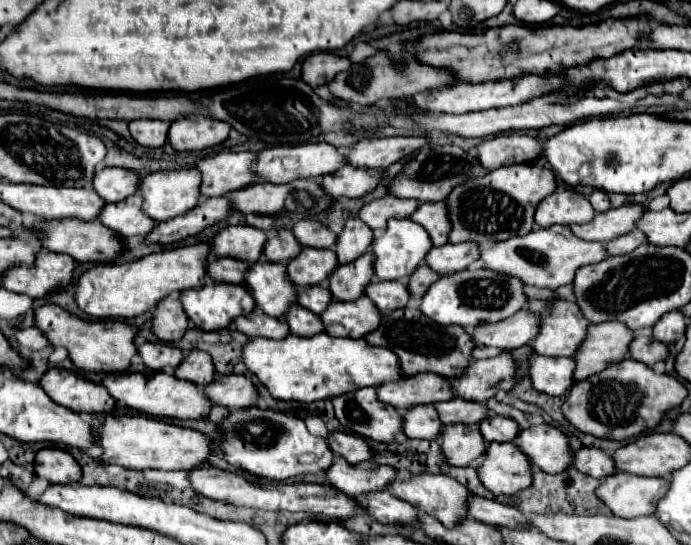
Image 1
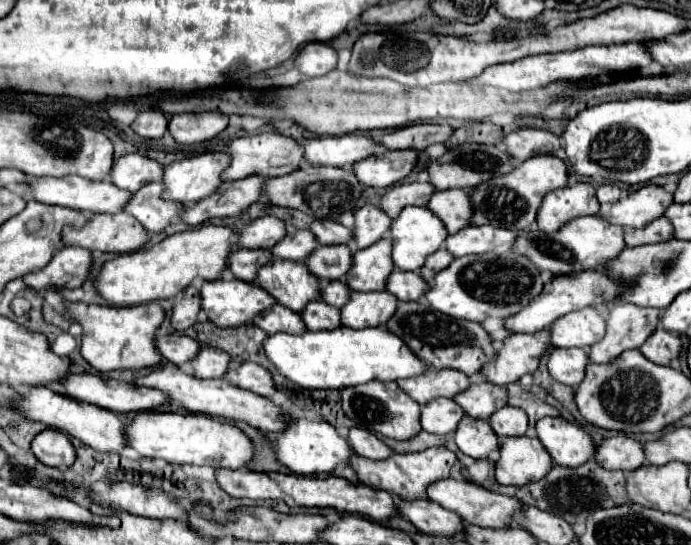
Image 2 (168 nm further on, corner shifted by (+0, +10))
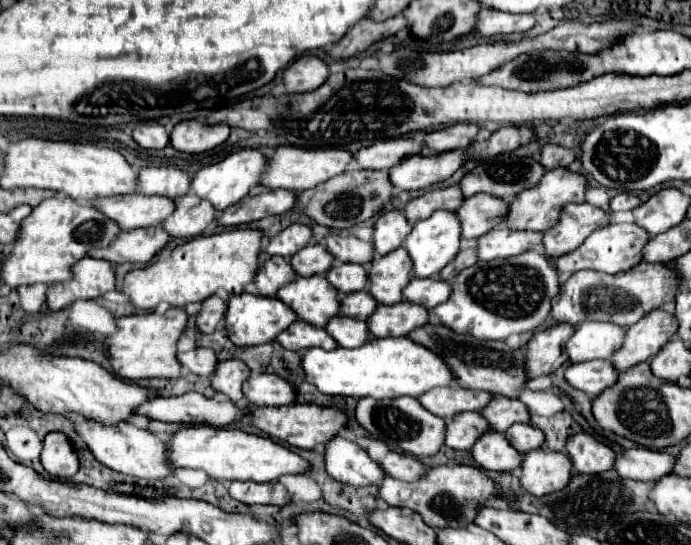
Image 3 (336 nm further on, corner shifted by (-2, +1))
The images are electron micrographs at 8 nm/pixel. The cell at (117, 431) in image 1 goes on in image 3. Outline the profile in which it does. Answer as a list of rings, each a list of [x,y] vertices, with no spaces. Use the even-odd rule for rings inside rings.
[[[182,427],[178,429],[172,439],[168,441],[168,455],[170,463],[174,467],[190,467],[190,469],[202,469],[212,479],[228,479],[228,481],[256,481],[256,483],[268,483],[278,481],[282,475],[298,475],[310,469],[310,463],[302,459],[292,449],[274,443],[270,437],[250,435],[240,429],[230,427]]]

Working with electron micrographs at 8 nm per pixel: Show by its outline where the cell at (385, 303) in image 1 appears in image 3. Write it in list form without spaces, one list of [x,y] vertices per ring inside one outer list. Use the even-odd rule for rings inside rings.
[[[412,279],[404,289],[404,299],[424,305],[426,309],[434,309],[450,297],[450,283],[442,279]]]

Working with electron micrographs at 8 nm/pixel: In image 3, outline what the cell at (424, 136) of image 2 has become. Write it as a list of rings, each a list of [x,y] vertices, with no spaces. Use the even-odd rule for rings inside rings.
[[[454,123],[444,129],[432,131],[426,135],[426,147],[438,153],[452,149],[466,149],[478,135],[480,127],[472,123]]]

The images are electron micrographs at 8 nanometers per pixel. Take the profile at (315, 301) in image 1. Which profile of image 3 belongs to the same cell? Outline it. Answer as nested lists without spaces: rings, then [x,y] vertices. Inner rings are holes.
[[[358,291],[358,293],[350,293],[350,295],[342,295],[340,299],[340,311],[346,317],[354,317],[354,319],[362,319],[366,321],[368,315],[374,313],[376,309],[376,299],[372,299],[372,295],[368,291]]]

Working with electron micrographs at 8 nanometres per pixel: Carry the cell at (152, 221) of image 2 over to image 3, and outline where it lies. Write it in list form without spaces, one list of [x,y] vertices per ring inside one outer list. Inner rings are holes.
[[[192,195],[174,199],[176,211],[168,221],[162,223],[162,227],[172,235],[172,237],[196,237],[206,233],[206,229],[216,223],[218,213],[210,201]]]

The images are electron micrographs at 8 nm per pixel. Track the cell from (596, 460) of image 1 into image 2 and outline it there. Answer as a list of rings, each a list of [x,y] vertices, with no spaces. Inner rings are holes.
[[[618,434],[612,438],[602,440],[596,446],[596,454],[594,454],[596,464],[600,464],[606,470],[634,470],[640,468],[644,464],[642,460],[642,444],[632,440],[626,434]]]

